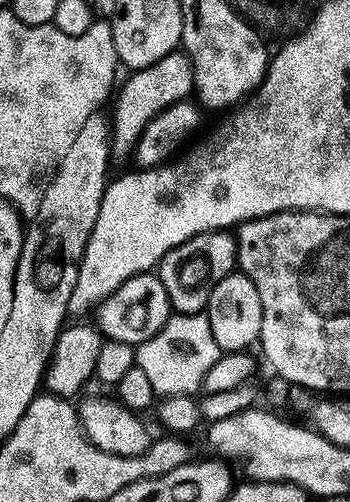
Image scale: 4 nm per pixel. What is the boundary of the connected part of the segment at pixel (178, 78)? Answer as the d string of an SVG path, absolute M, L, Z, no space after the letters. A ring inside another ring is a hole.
M184 52L167 54L157 64L134 71L131 79L118 87L115 98L115 116L110 119L111 153L116 159L130 159L135 152L139 138L151 120L174 102L182 102L192 97L195 88L195 73L189 56Z

